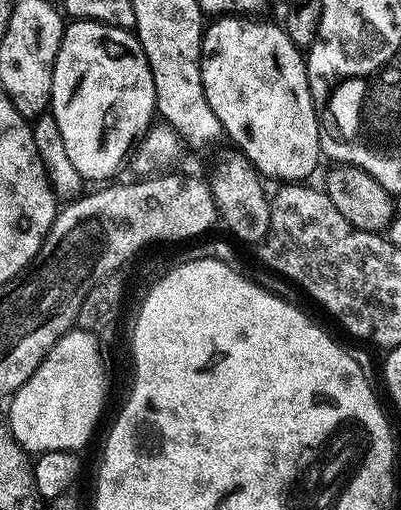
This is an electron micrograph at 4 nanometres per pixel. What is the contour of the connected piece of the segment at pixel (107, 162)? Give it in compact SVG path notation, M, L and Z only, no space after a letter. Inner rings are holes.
M78 19L70 22L63 33L59 53L55 57L51 93L53 94L51 113L55 117L55 121L59 121L59 133L63 133L63 146L67 149L67 157L71 160L71 165L75 165L75 169L79 169L82 180L85 181L89 181L89 179L112 180L114 178L112 175L120 169L121 162L124 159L126 162L127 156L132 152L137 140L149 130L155 119L157 102L155 101L155 81L151 77L151 65L147 65L147 57L143 53L141 42L137 40L136 34L133 31L125 31L122 27L112 27L106 23L96 23L90 19Z

